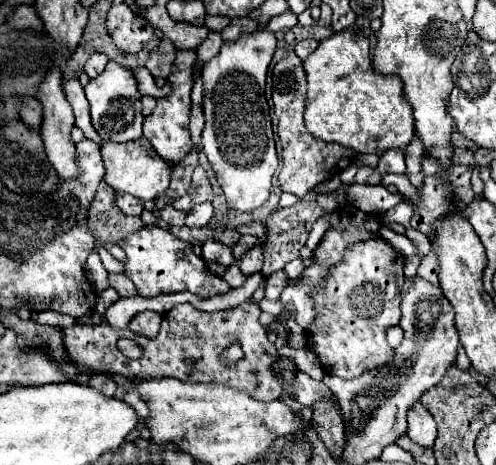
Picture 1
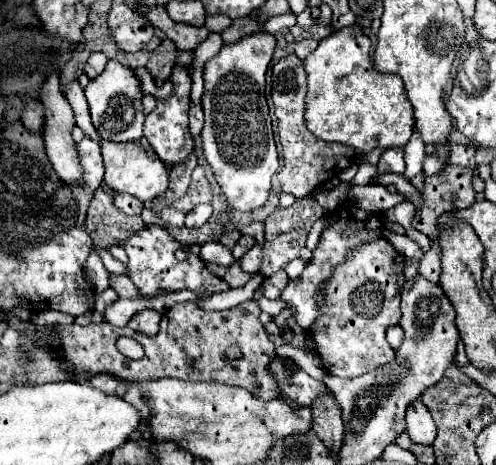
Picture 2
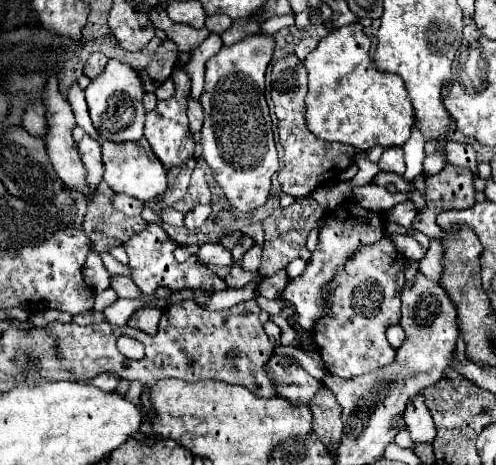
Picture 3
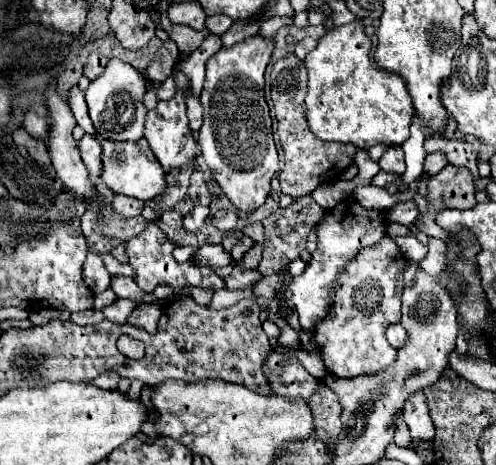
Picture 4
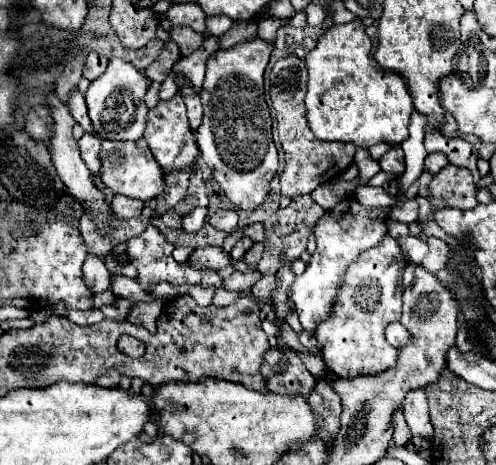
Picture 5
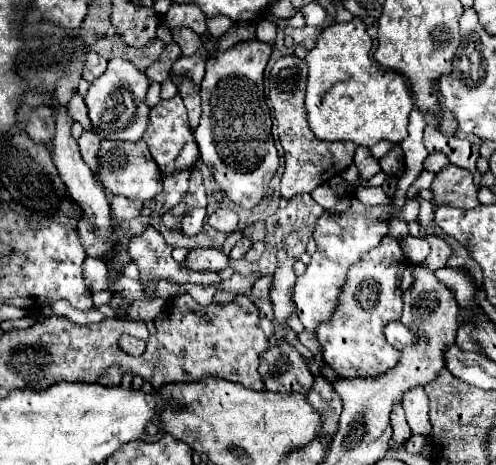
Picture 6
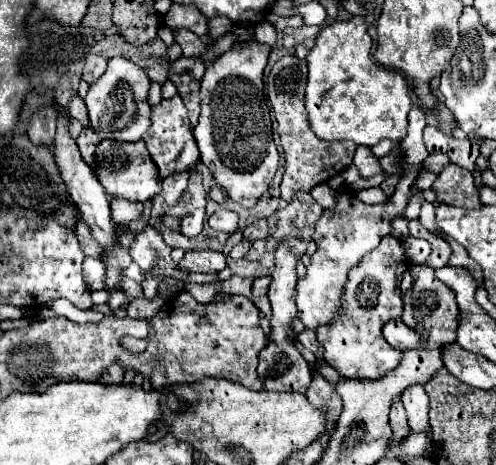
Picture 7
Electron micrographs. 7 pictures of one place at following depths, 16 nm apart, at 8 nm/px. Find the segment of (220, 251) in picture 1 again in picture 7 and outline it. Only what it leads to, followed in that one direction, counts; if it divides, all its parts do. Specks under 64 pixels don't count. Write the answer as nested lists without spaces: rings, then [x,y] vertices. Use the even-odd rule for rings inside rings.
[[[194,250],[186,252],[178,264],[188,272],[220,272],[226,268],[226,256],[212,250]]]

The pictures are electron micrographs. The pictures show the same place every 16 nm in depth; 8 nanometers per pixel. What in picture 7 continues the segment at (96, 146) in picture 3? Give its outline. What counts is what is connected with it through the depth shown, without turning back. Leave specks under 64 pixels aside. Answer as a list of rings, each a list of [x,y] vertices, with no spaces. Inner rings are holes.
[[[88,126],[88,128],[84,128],[82,132],[80,132],[80,136],[76,138],[76,144],[78,144],[78,148],[80,148],[80,152],[82,152],[82,158],[86,160],[86,164],[90,164],[92,166],[92,162],[94,162],[94,150],[96,150],[96,144],[100,142],[100,138],[96,136],[96,132]]]

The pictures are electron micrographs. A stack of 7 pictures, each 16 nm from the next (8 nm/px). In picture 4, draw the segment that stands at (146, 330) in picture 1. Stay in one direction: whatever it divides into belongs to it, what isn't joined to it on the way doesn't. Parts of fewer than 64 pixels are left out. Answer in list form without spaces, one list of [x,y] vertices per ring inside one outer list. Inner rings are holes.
[[[156,300],[156,302],[140,302],[140,304],[132,310],[128,322],[146,328],[150,334],[156,332],[156,320],[158,320],[158,318],[154,318],[154,316],[160,316],[160,314],[162,314],[162,308],[160,308],[158,304],[160,304],[158,300]]]

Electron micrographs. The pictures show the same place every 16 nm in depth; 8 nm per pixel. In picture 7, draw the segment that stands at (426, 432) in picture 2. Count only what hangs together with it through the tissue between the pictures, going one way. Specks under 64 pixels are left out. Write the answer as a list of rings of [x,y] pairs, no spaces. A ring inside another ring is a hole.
[[[418,384],[418,386],[406,388],[402,394],[402,402],[404,402],[406,414],[408,414],[410,428],[414,432],[428,430],[430,428],[430,424],[428,424],[428,394],[424,392],[424,386]]]

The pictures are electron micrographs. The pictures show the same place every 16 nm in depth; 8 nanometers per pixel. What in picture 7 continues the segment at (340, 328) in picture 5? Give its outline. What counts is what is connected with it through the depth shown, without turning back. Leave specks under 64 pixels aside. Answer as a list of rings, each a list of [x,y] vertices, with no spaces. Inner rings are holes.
[[[386,236],[376,250],[366,254],[358,268],[348,272],[348,282],[344,286],[342,310],[336,320],[328,326],[320,326],[318,340],[324,346],[324,360],[334,366],[344,378],[366,378],[380,380],[400,364],[402,352],[392,348],[382,338],[382,326],[402,316],[402,296],[400,280],[410,260],[404,252],[402,240]]]

